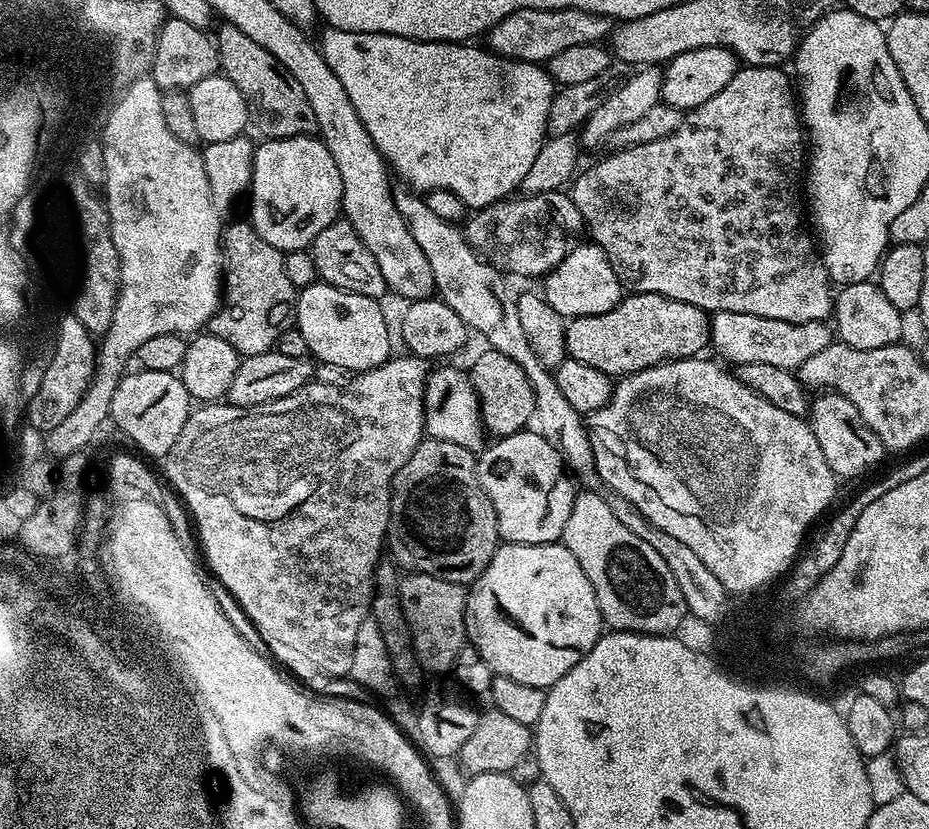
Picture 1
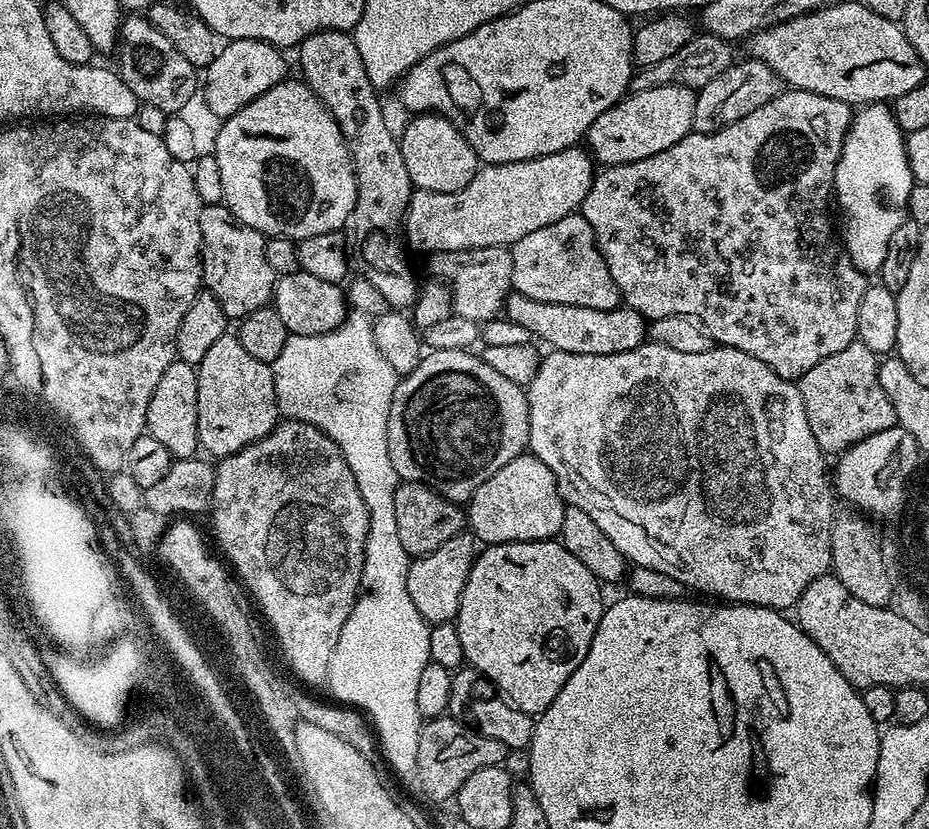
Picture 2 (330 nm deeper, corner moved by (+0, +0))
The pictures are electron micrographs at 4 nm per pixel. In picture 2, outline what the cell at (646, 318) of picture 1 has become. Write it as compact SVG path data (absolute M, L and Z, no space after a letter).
M515 290L509 292L504 300L503 315L518 322L518 326L526 326L537 341L545 340L549 349L570 354L622 354L645 343L648 334L644 316L627 306L594 310L586 306L547 304L526 298Z

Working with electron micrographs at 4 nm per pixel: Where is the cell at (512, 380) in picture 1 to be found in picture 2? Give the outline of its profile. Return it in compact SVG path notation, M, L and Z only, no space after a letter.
M432 350L421 355L418 367L409 376L399 377L386 426L390 462L394 462L397 477L404 482L425 484L447 500L457 502L471 500L474 490L490 474L498 474L506 462L525 455L529 434L527 391L486 366L484 359L472 350Z

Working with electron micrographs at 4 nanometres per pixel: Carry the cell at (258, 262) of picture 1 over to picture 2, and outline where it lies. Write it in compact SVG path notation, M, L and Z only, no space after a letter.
M206 204L200 210L200 233L202 242L200 243L200 262L204 266L202 284L207 291L218 298L222 310L228 315L229 321L239 322L244 317L254 314L259 308L269 307L272 293L276 290L277 274L270 270L270 265L266 263L266 250L264 233L246 226L237 216L234 216L227 204Z

